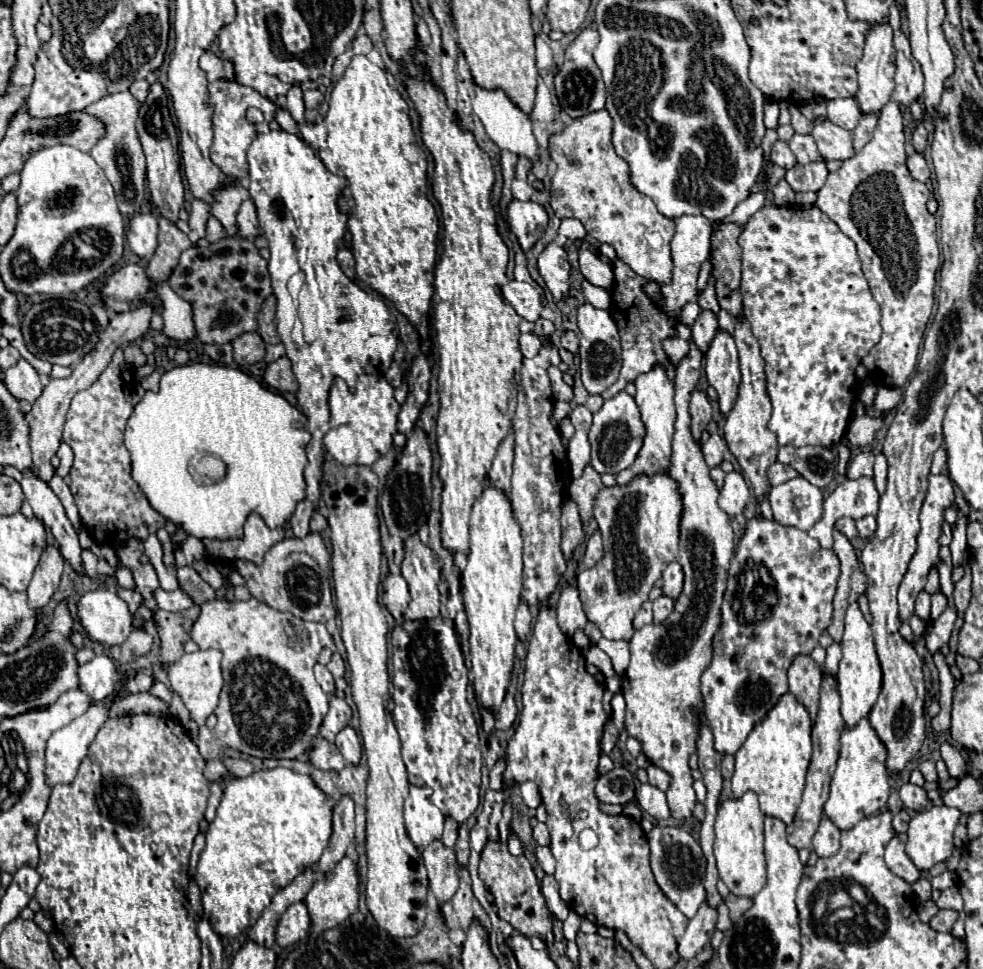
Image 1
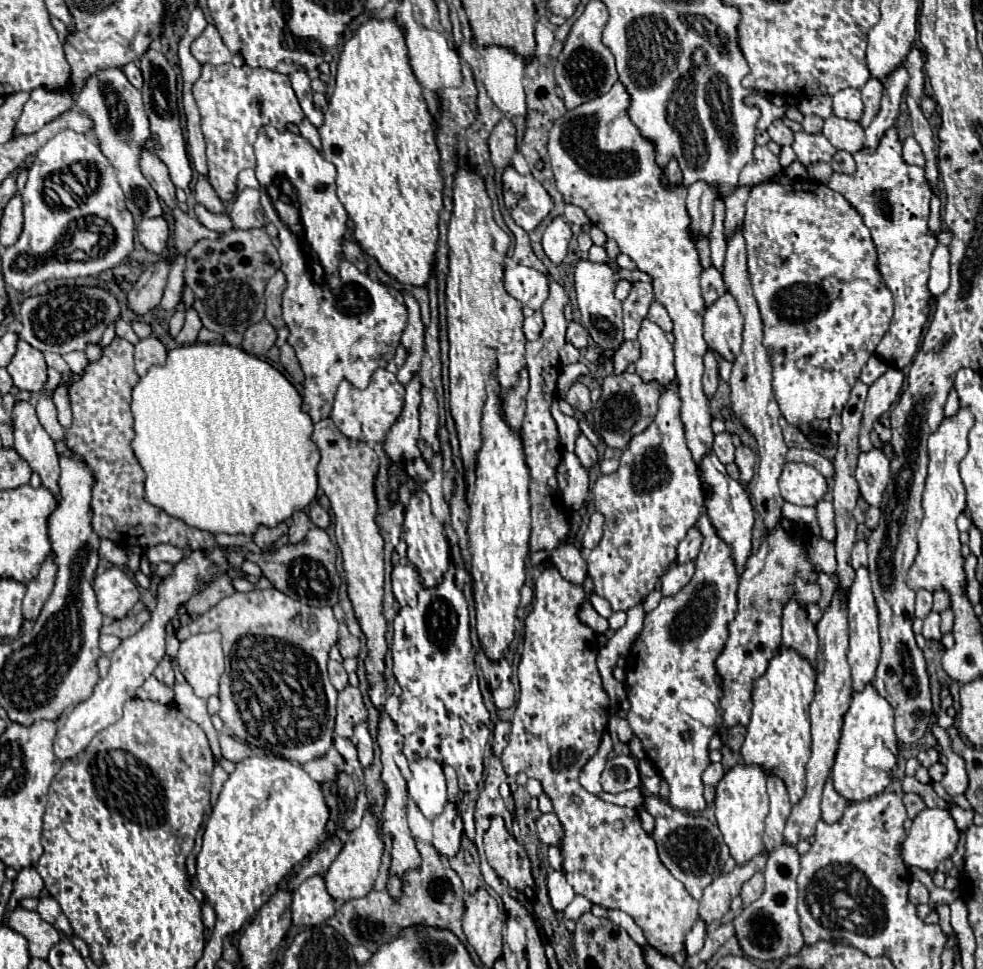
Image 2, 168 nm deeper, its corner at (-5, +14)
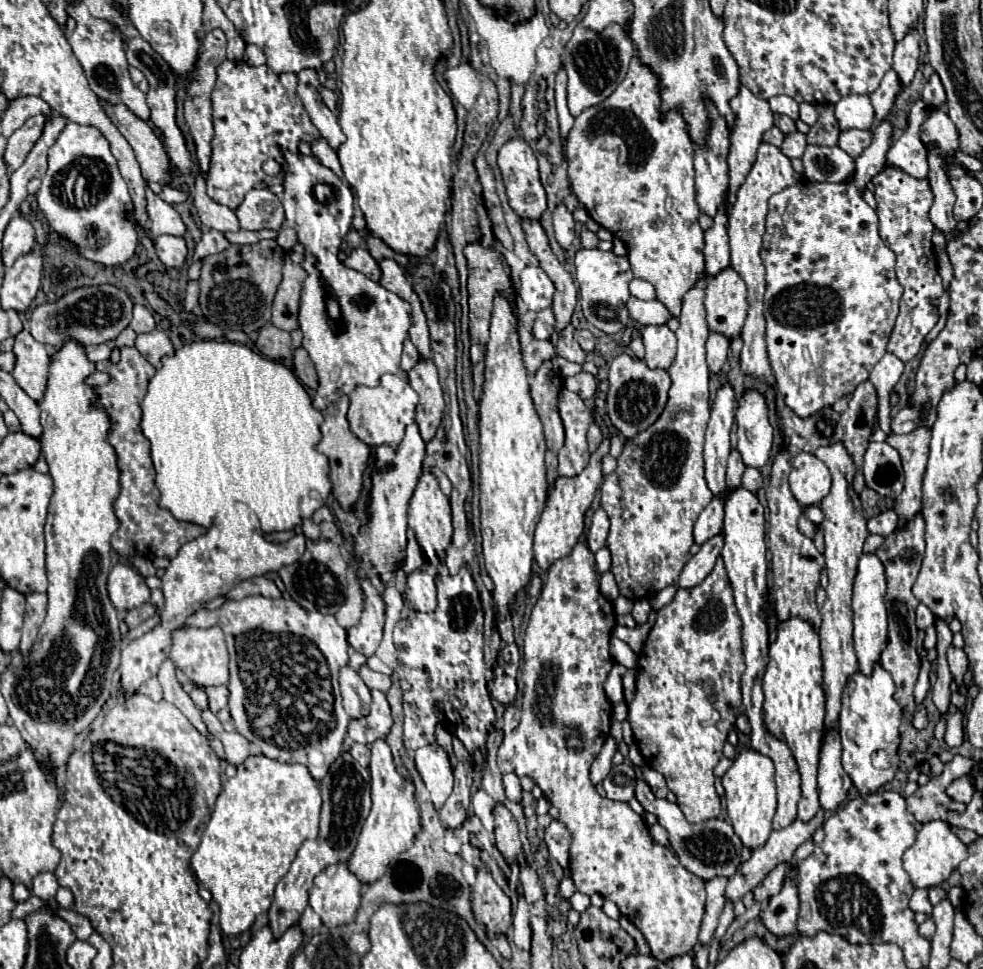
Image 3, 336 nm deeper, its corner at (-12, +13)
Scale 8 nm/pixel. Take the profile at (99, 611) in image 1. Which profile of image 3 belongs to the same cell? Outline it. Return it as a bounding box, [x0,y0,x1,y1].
[108,563,150,611]

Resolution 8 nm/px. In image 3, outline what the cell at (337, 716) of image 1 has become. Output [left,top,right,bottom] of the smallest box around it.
[348,689,392,745]

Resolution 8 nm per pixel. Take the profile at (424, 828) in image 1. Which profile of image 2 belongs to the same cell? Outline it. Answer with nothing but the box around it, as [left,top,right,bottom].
[409,758,447,818]

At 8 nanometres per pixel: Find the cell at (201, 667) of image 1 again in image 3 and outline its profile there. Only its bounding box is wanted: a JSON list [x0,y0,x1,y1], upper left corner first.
[168,625,228,687]

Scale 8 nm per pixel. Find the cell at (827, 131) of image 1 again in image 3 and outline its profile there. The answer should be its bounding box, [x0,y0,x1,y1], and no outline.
[838,131,872,157]

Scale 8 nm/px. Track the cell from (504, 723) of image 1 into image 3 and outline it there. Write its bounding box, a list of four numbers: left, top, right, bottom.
[490,677,516,705]

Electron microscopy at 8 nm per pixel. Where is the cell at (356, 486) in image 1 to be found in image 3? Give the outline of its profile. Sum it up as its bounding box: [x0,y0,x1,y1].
[318,395,370,509]

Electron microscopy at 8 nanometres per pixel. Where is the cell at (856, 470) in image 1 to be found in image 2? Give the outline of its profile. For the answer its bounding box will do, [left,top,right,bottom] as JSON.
[859,368,903,452]

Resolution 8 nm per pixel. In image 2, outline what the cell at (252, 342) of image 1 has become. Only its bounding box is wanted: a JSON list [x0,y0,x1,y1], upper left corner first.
[241,320,277,356]

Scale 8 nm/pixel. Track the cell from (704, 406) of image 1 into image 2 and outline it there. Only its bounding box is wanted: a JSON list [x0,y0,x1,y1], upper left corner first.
[703,350,719,398]

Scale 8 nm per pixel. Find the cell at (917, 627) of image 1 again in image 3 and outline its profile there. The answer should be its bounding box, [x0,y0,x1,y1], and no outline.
[914,651,930,703]

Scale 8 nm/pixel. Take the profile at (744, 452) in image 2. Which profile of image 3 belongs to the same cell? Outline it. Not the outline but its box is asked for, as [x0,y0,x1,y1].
[736,389,772,467]

